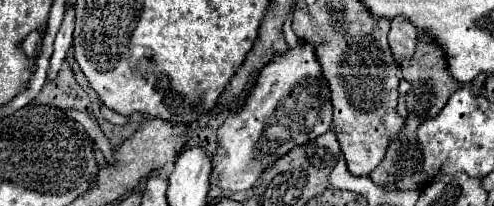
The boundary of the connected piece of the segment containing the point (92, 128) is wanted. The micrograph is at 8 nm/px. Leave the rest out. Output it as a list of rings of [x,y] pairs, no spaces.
[[[77,110],[71,111],[71,118],[82,124],[85,131],[98,146],[108,163],[113,165],[115,163],[113,157],[113,146],[110,144],[108,138],[97,124],[97,121],[88,113],[79,112]]]

